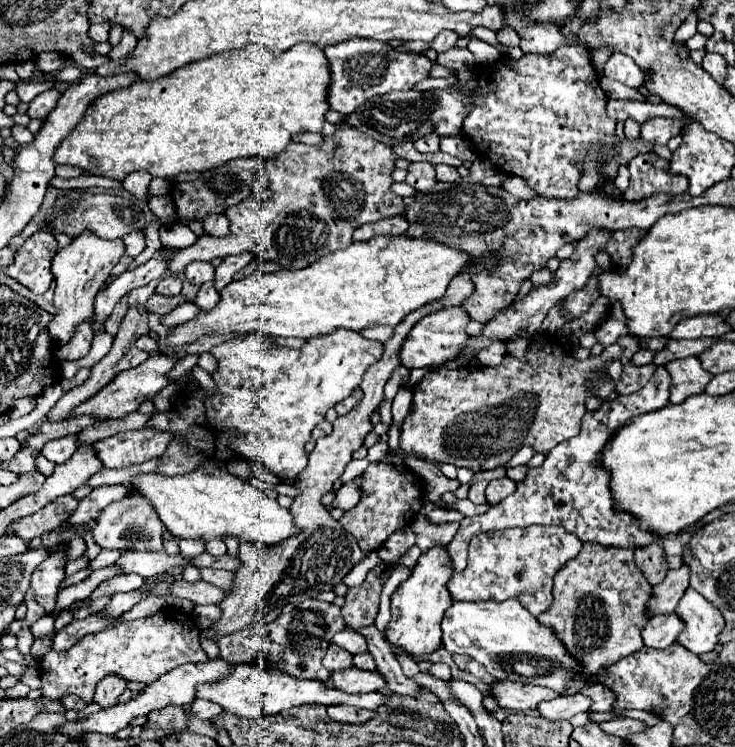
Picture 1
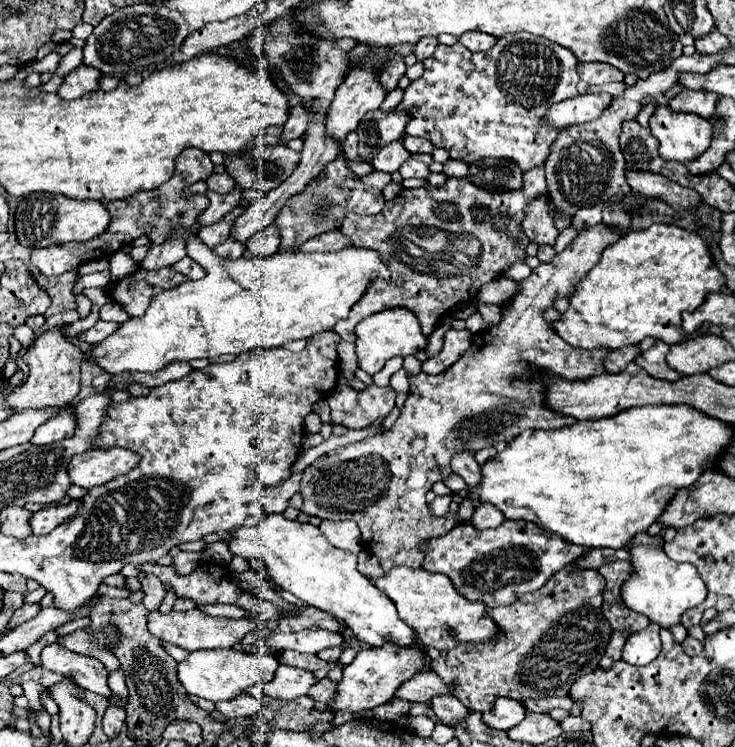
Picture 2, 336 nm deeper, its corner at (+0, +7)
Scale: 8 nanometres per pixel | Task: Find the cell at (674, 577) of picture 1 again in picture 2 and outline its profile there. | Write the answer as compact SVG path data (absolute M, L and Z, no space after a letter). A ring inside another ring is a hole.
M613 632L611 642L607 644L605 654L603 654L601 662L599 662L599 668L609 668L615 660L621 658L621 654L623 654L623 644L627 642L627 638L629 638L627 632Z

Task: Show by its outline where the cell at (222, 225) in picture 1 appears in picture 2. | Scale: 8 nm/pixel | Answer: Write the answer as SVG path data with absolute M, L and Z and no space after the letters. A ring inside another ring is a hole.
M223 172L223 174L211 174L205 182L207 182L209 190L219 192L219 194L225 194L225 192L235 190L235 180L227 172Z

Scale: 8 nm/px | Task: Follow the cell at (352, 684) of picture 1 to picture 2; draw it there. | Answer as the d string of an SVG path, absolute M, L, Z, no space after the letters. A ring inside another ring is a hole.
M283 664L277 668L271 684L257 684L257 686L249 688L247 692L253 696L267 694L267 696L273 696L279 700L295 700L299 696L309 694L311 686L317 682L319 682L319 678L313 672Z

